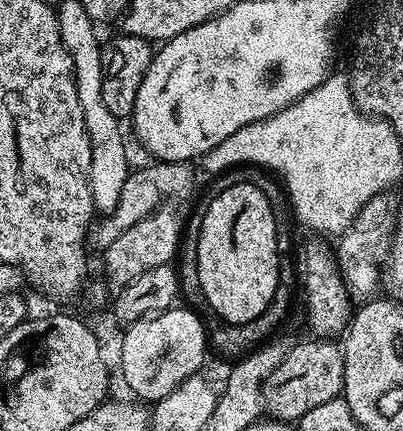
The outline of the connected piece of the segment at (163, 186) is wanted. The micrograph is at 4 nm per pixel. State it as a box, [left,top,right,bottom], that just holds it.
[85,161,194,252]

